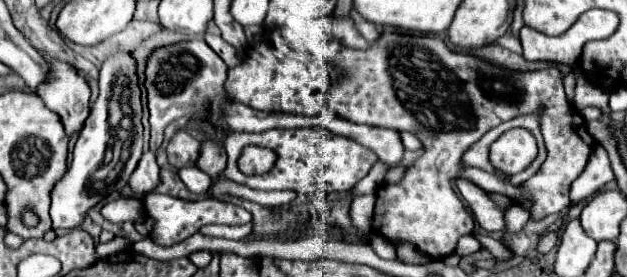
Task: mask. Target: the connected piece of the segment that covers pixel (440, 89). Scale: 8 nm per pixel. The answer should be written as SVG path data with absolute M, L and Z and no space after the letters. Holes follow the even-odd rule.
M267 31L267 35L269 39L255 43L245 61L229 71L225 89L233 99L261 111L295 115L331 111L353 123L409 131L423 143L423 155L405 171L403 179L377 191L373 229L389 241L409 241L431 259L443 259L453 253L459 238L472 233L474 228L472 215L453 190L453 181L467 175L469 181L475 181L485 191L531 201L529 213L537 219L561 213L571 205L569 185L585 169L595 139L587 133L581 113L571 111L557 67L511 73L483 59L453 53L439 37L415 37L393 31L385 31L367 51L347 49L333 37L289 43L281 31ZM325 63L341 69L343 75L321 85L317 73ZM541 105L545 107L541 133L547 145L547 159L521 187L503 183L495 175L463 163L465 151L489 129L517 115L533 113Z

